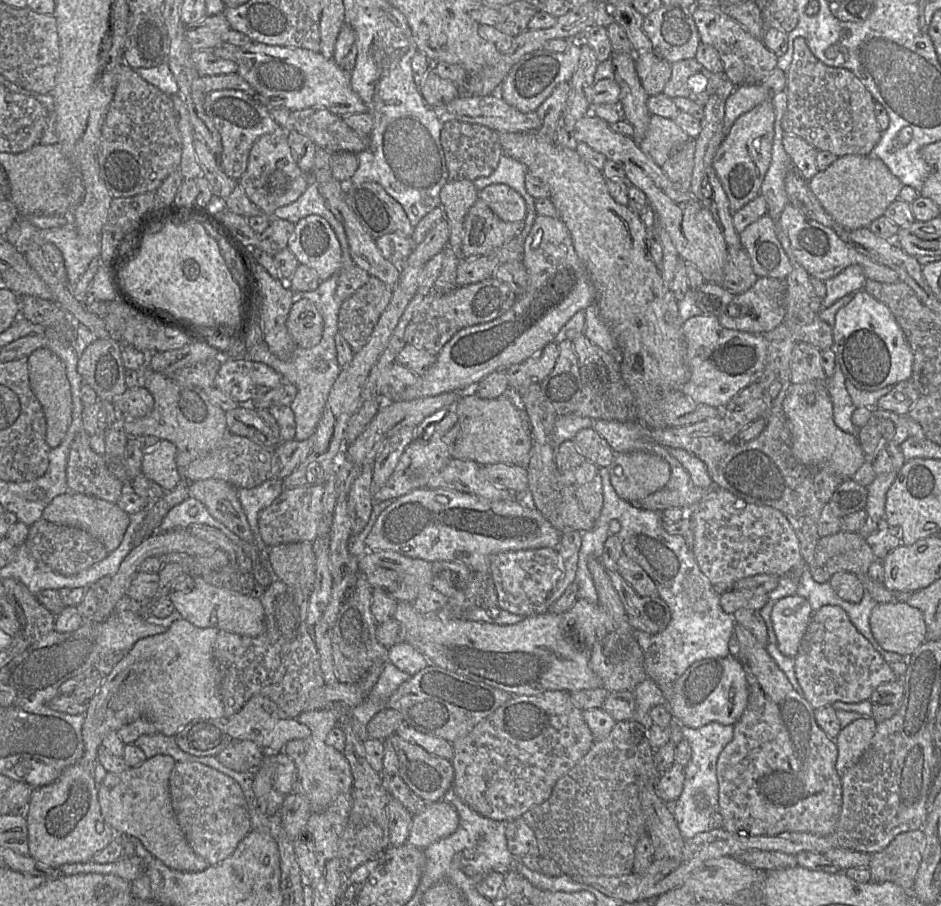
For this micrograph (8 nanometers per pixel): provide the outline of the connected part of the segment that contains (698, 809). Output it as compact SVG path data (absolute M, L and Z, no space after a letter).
M673 716L670 730L670 741L675 746L685 738L692 750L691 759L685 767L683 791L671 805L682 836L685 839L690 839L699 833L720 827L718 811L719 788L716 766L722 750L733 738L734 726L711 722L700 728L690 728Z

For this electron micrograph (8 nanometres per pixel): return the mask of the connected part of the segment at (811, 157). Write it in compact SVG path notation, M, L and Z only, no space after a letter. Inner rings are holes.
M783 135L783 147L794 167L806 181L810 181L818 172L816 156L818 150L804 139L792 135Z

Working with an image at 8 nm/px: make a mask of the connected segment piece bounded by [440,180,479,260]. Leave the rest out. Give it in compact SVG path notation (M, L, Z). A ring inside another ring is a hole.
M449 180L440 191L440 206L450 229L448 246L459 260L462 257L464 219L478 197L478 190L469 180Z

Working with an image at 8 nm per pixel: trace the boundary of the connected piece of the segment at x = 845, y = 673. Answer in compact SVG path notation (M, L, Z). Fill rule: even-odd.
M835 605L814 612L795 657L795 673L805 699L814 710L839 701L869 700L879 685L899 679L890 664L855 628L847 613Z

